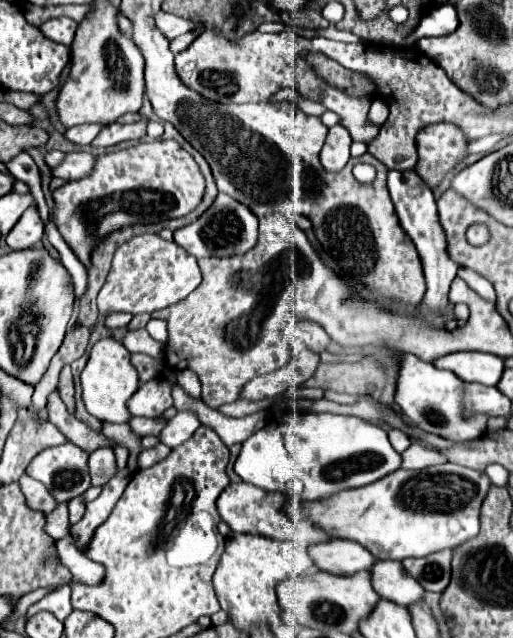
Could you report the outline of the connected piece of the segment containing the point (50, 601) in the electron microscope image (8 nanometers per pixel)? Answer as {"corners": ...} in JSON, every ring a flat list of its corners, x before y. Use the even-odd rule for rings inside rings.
{"corners":[[63,586,59,592,45,596,43,600,39,600,37,604,33,604,33,606,27,610,27,618,31,618,31,616,37,614,37,612,47,610,47,612,51,612,57,620,63,622,63,620,73,612,71,602,69,602,69,594,71,594,71,588,69,588,69,586]]}

